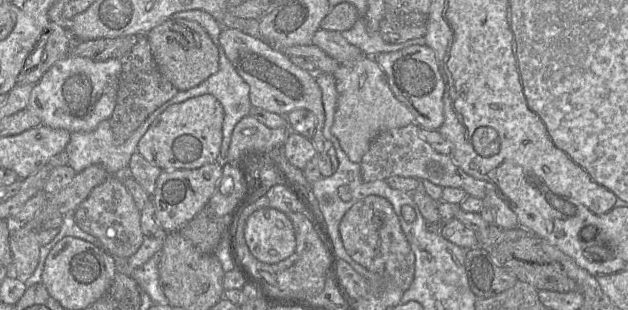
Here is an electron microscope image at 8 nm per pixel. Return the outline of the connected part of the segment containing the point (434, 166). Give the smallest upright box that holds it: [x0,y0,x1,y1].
[361,123,487,199]

